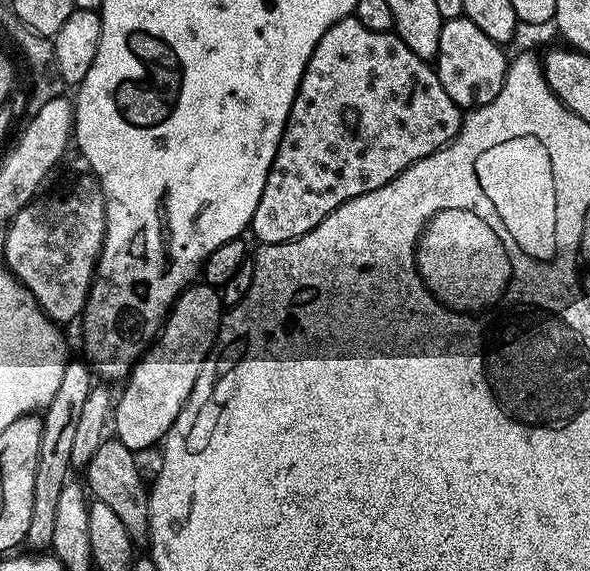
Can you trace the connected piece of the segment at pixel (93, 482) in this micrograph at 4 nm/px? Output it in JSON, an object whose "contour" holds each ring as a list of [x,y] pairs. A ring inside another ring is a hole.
{"contour":[[[118,439],[102,444],[84,471],[84,484],[87,491],[97,501],[112,508],[112,512],[123,521],[129,538],[136,546],[145,545],[149,541],[150,533],[149,489],[147,483],[144,484],[143,481],[145,479],[135,451],[125,448]]]}

